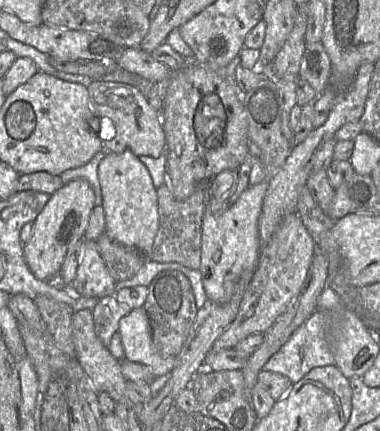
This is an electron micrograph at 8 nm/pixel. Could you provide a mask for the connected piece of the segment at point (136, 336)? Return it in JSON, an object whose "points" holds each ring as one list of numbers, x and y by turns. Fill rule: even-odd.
{"points":[[143,307,132,310,120,319,118,333,125,360,150,367,155,378,172,372,176,358,165,358,158,353,152,341,149,318]]}

